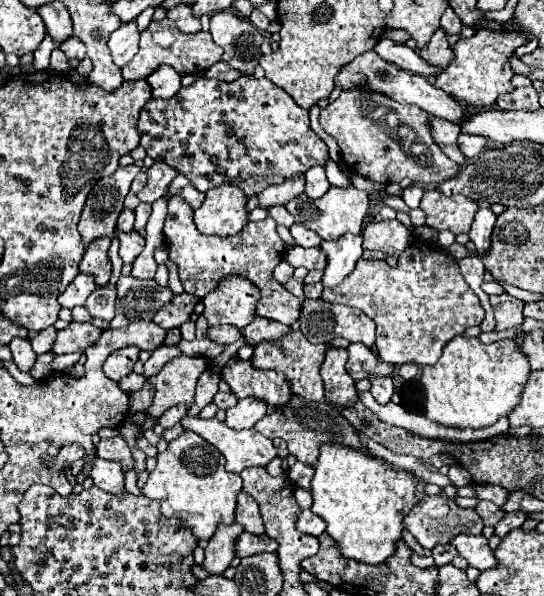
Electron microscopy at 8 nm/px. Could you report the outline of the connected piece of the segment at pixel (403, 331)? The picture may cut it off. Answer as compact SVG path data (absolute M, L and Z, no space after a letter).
M414 238L412 246L400 254L398 264L392 268L384 260L358 260L354 272L350 272L340 286L324 288L322 298L332 304L348 304L362 310L370 320L376 324L376 350L380 356L386 356L386 362L400 362L402 364L434 364L444 344L462 334L470 326L480 326L484 320L484 310L478 302L478 296L470 290L466 280L460 274L456 258L452 258L444 248L434 242Z

